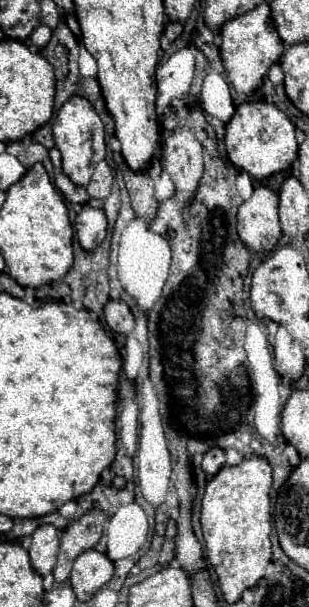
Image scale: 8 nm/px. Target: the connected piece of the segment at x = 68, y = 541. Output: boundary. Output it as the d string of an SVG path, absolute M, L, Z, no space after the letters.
M88 512L74 520L70 526L60 531L59 552L57 562L52 572L57 583L70 578L72 562L88 548L94 548L102 538L102 522L104 514Z

